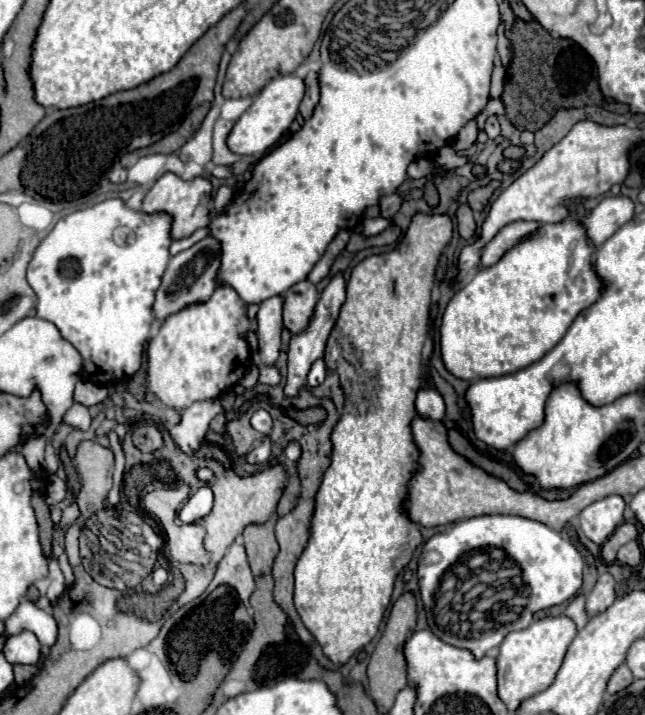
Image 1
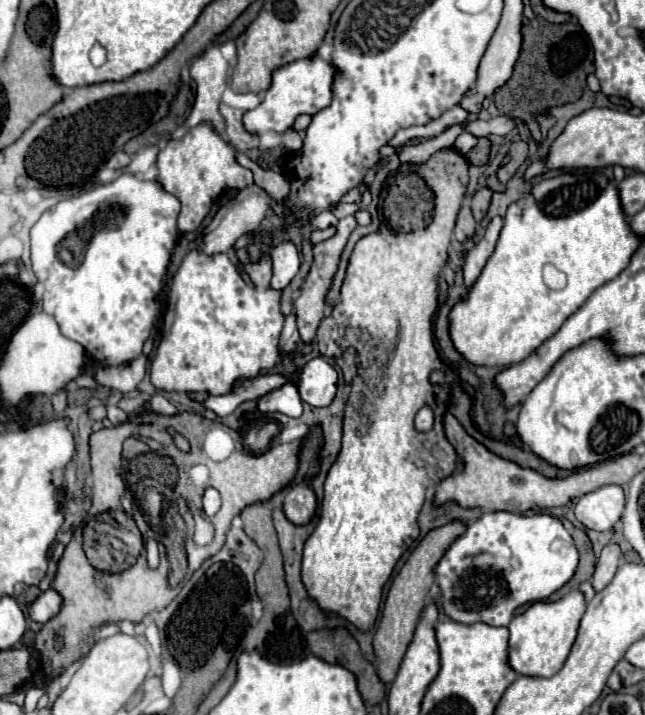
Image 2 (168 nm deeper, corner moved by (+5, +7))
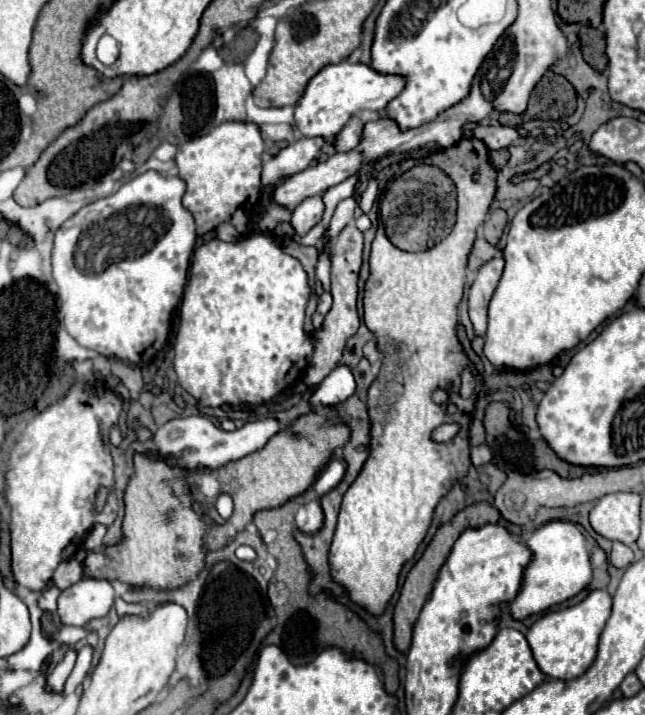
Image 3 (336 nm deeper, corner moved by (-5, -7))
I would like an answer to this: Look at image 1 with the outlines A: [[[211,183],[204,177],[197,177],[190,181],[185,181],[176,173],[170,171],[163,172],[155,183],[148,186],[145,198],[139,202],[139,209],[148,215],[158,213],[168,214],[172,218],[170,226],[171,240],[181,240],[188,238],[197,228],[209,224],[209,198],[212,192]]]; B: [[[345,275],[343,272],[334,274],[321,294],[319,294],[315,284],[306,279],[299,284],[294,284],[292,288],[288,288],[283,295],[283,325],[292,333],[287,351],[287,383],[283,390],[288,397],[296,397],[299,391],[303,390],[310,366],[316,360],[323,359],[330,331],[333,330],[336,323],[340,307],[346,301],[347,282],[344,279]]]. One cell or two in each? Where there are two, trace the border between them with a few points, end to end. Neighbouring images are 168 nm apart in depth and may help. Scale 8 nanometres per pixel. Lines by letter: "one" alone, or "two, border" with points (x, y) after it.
A: one
B: two, border (319, 294), (307, 324), (301, 331), (292, 335)

